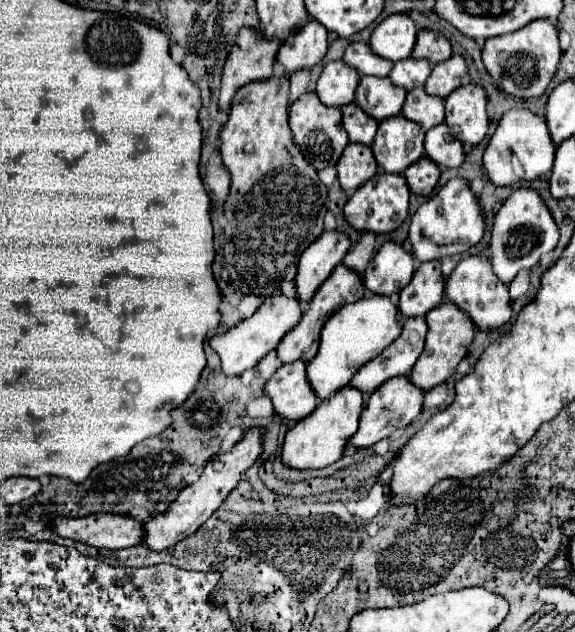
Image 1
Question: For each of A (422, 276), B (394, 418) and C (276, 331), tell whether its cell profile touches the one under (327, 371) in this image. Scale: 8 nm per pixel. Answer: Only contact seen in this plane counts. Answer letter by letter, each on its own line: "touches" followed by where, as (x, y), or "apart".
A: touches (398, 309)
B: apart
C: apart

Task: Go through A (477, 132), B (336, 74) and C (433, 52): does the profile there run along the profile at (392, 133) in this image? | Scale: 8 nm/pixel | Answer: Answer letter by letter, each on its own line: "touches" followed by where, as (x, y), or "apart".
A: apart
B: apart
C: apart

